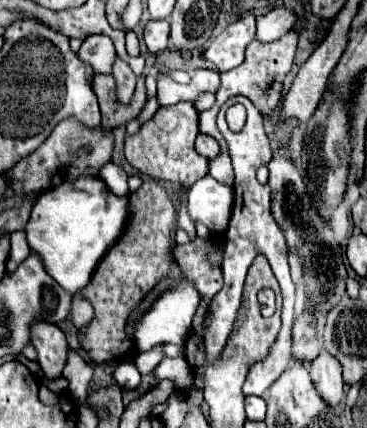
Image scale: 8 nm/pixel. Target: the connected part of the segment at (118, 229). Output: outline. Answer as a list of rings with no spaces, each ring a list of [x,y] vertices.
[[[79,177],[75,181],[65,181],[57,187],[47,189],[47,193],[43,193],[37,203],[31,209],[31,219],[25,227],[27,231],[27,241],[31,251],[39,253],[47,273],[69,293],[79,291],[83,285],[87,285],[87,281],[91,279],[95,267],[103,255],[125,235],[127,223],[131,217],[131,203],[129,197],[117,197],[115,193],[109,191],[109,187],[103,183],[103,179],[99,177]]]

